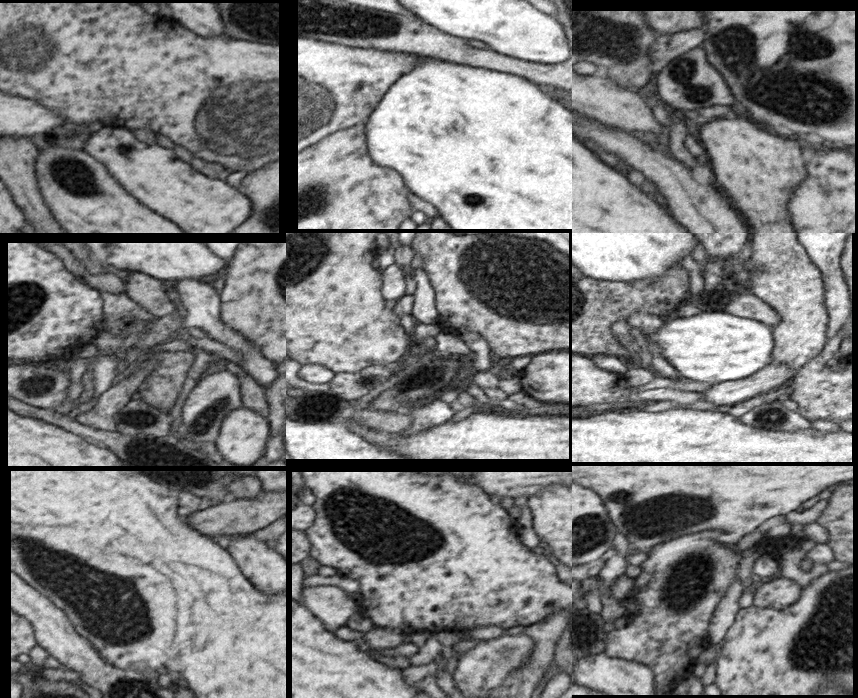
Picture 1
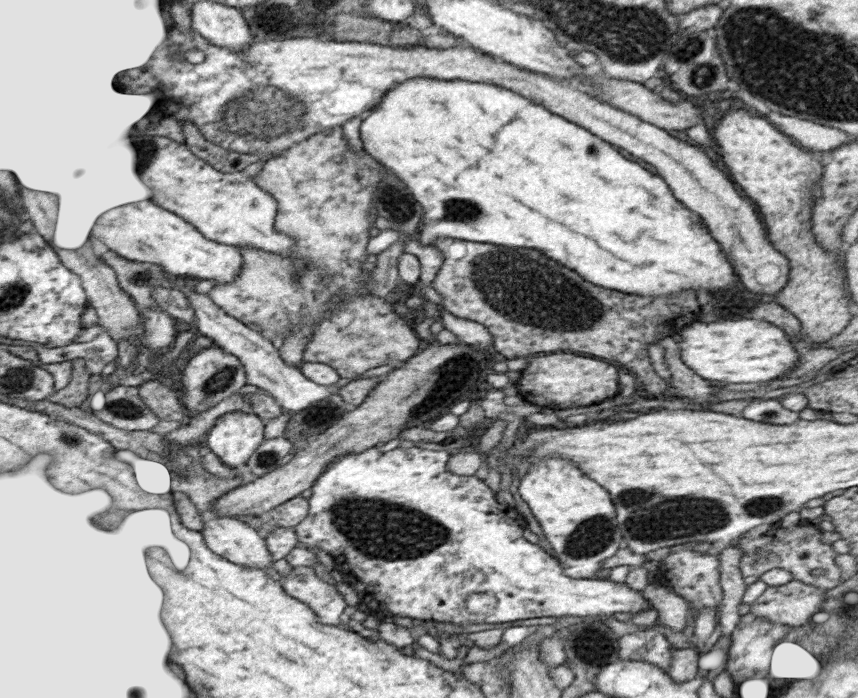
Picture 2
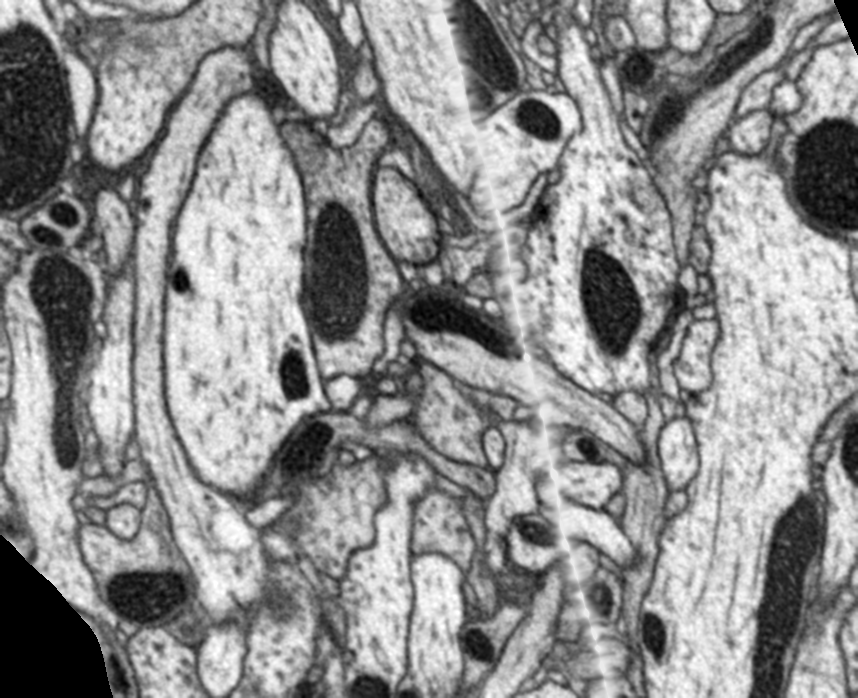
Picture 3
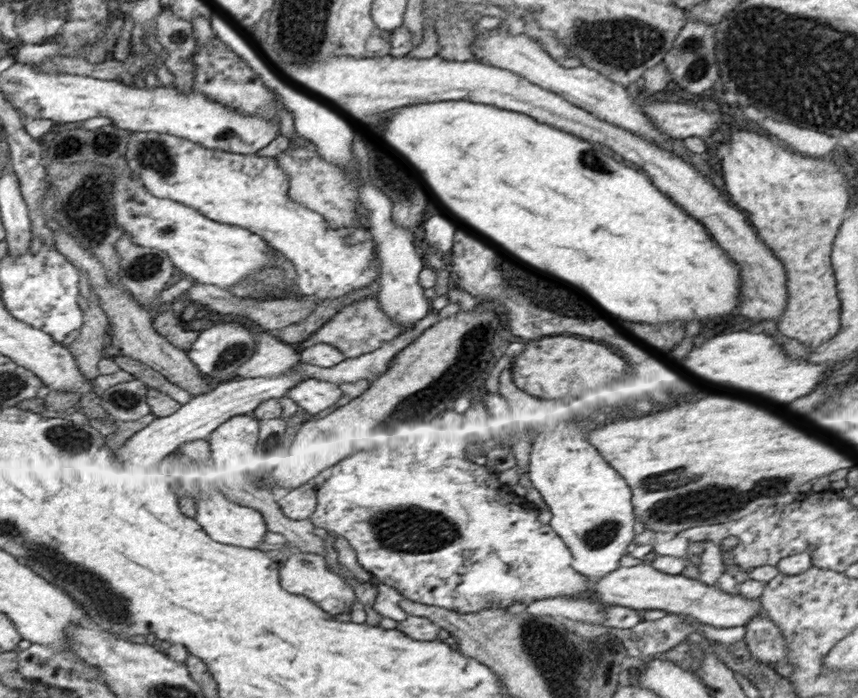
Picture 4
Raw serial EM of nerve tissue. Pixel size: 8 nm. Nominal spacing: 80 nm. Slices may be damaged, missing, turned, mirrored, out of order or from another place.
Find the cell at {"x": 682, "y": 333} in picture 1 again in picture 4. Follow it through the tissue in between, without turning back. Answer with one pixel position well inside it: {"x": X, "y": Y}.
{"x": 744, "y": 370}

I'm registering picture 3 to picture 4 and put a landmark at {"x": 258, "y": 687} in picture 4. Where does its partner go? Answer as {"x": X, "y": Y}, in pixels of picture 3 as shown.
{"x": 812, "y": 371}

